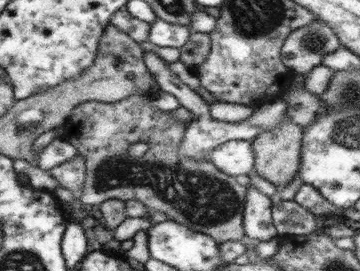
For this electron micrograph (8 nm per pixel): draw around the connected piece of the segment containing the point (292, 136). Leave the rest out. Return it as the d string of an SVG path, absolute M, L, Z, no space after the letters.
M287 114L284 122L279 127L274 130L263 131L263 134L259 134L252 140L253 152L255 152L254 170L266 182L273 184L276 191L285 188L297 176L301 166L302 140L302 126L294 124Z

